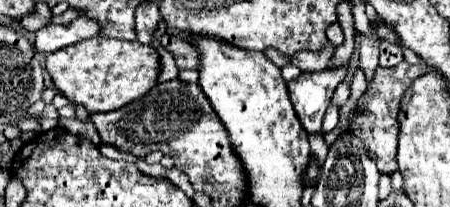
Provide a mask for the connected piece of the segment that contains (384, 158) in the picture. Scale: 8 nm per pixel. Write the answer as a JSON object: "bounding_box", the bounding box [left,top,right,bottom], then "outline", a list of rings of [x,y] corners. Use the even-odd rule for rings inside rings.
{"bounding_box":[350,61,430,175],"outline":[[[402,61],[398,67],[378,67],[374,73],[374,81],[370,83],[368,91],[360,97],[358,105],[364,107],[364,115],[362,117],[354,117],[354,121],[350,125],[358,125],[358,133],[362,133],[362,137],[366,137],[366,145],[370,145],[370,155],[374,157],[374,161],[378,163],[378,171],[380,173],[388,173],[392,175],[396,171],[396,147],[398,147],[398,101],[402,99],[402,93],[406,91],[406,87],[410,85],[410,81],[414,81],[414,77],[420,77],[420,73],[428,73],[430,67],[426,63],[418,63],[418,65],[410,65],[406,61]]]}

